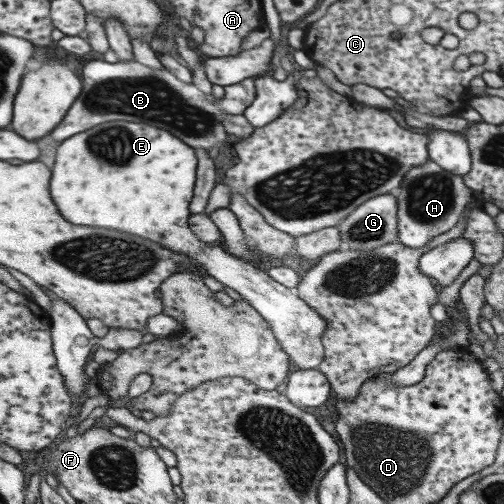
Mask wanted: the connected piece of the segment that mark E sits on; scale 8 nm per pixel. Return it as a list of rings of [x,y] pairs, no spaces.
[[[109,121],[101,126],[95,126],[93,130],[87,130],[85,134],[68,138],[59,146],[57,162],[53,168],[53,198],[57,198],[57,206],[61,206],[61,214],[65,214],[69,222],[139,234],[175,250],[176,254],[186,254],[188,259],[195,260],[198,266],[203,267],[207,274],[235,290],[257,309],[257,312],[271,324],[271,331],[295,365],[300,369],[317,368],[324,361],[323,339],[329,329],[329,321],[321,316],[315,307],[309,306],[295,289],[277,282],[268,272],[251,266],[249,261],[228,254],[223,246],[209,246],[206,242],[201,242],[201,239],[191,231],[189,218],[192,217],[192,213],[189,212],[189,204],[193,200],[198,166],[196,149],[181,138],[175,138],[171,132],[159,130],[149,124]]]

